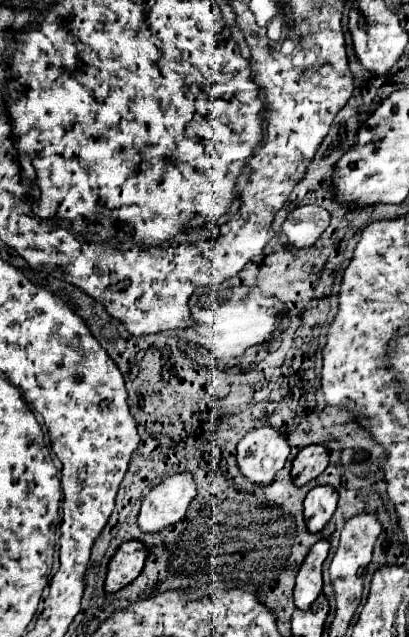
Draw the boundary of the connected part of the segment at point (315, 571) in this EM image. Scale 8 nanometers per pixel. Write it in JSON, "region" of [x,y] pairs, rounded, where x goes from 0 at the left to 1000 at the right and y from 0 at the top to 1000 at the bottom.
{"region":[[[787,845],[778,848],[748,879],[733,889],[733,898],[724,904],[724,920],[719,920],[719,948],[729,958],[758,954],[758,948],[782,936],[787,929],[787,882],[797,879],[807,863],[807,854]]]}

